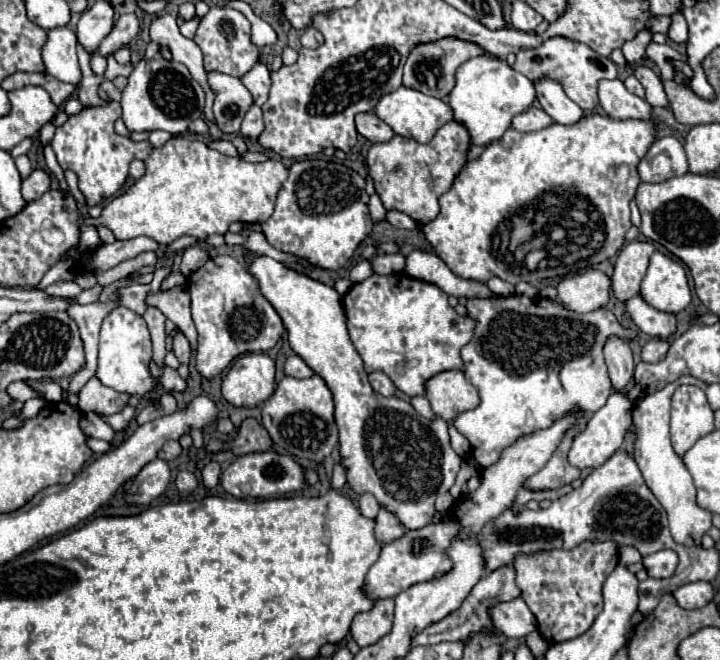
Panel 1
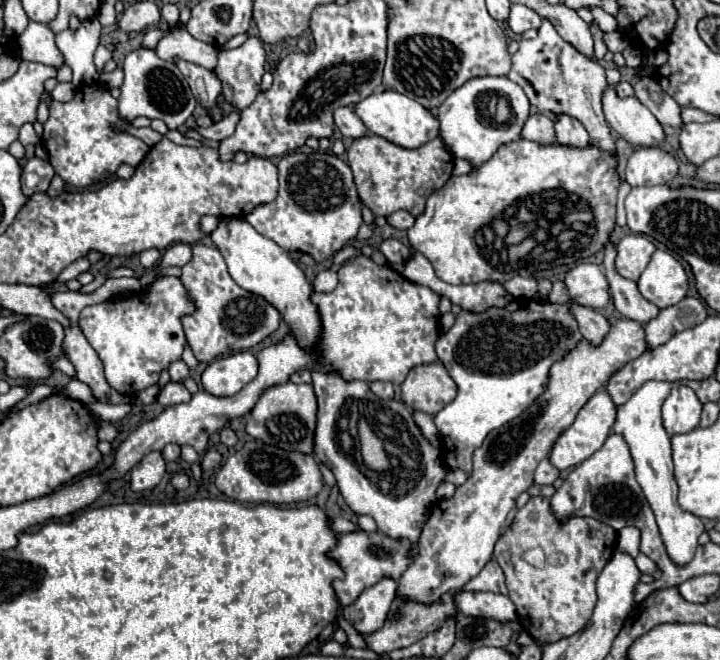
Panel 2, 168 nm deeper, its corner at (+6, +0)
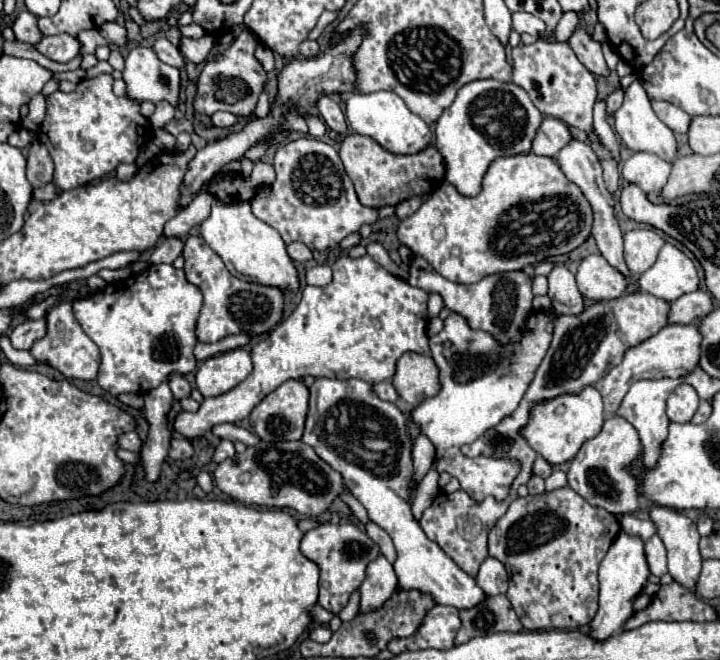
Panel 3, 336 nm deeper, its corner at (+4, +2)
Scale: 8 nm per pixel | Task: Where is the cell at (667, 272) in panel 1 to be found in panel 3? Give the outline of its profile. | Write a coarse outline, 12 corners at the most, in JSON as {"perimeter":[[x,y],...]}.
{"perimeter":[[664,244],[638,278],[642,292],[672,302],[698,290],[694,262]]}

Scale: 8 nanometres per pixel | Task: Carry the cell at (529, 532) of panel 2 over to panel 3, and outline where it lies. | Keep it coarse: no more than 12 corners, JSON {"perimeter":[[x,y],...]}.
{"perimeter":[[572,488],[488,534],[526,630],[576,630],[620,522]]}

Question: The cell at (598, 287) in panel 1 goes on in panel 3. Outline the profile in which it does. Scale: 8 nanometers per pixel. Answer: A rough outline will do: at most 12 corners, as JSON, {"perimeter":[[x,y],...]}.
{"perimeter":[[600,254],[582,260],[576,282],[592,302],[614,300],[626,276]]}

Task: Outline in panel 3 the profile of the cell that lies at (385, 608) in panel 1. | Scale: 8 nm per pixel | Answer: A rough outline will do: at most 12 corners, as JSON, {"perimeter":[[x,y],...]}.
{"perimeter":[[380,554],[366,568],[360,612],[380,608],[396,588],[394,568]]}

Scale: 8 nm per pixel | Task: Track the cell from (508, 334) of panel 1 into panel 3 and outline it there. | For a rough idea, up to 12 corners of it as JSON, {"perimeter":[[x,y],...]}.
{"perimeter":[[460,314],[430,338],[440,394],[410,418],[478,504],[518,474],[460,456],[518,408],[550,346],[532,314],[500,346]]}

